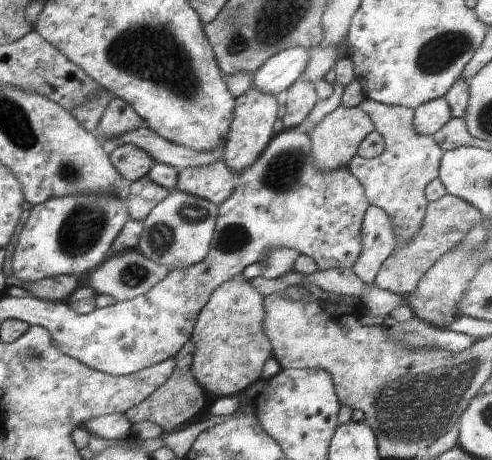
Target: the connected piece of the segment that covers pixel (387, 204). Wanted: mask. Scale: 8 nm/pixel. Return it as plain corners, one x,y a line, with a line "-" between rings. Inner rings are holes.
371,99
362,100
362,108
375,125
375,130
383,137
383,152
375,158
354,156
348,170
362,184
370,206
383,209
390,218
397,246
405,246
420,229
427,210
425,187
439,175
439,165
443,151
433,140
433,136
418,135
413,128
414,110
404,106
389,106

